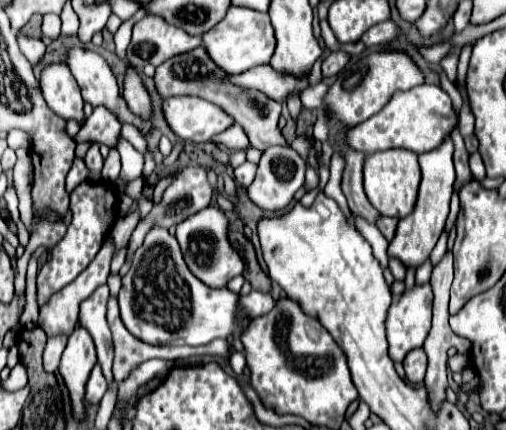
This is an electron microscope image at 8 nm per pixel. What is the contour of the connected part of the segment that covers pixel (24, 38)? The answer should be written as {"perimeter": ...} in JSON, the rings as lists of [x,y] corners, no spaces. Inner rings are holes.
{"perimeter":[[[18,35],[18,45],[20,45],[20,51],[26,55],[26,59],[32,65],[36,65],[42,59],[44,51],[46,51],[46,45],[40,39],[28,37],[28,35]]]}

